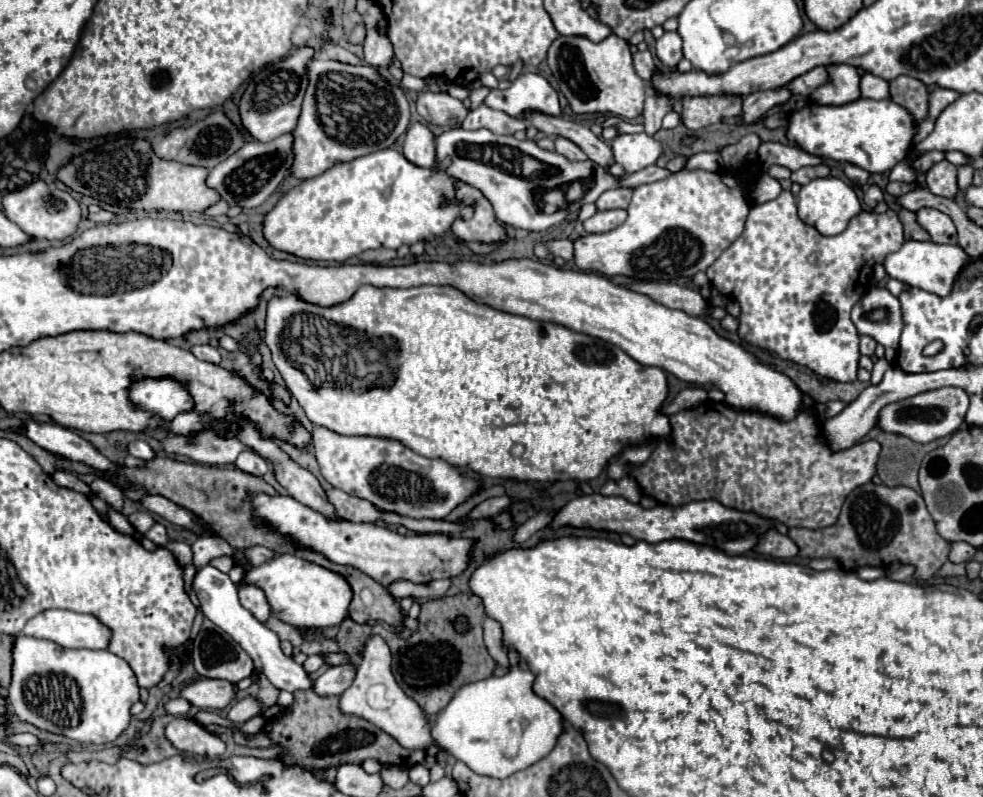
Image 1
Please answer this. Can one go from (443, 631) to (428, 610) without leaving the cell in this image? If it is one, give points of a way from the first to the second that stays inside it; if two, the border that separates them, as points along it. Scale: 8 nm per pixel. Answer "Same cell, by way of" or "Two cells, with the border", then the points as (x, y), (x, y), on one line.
Same cell, by way of (439, 621)

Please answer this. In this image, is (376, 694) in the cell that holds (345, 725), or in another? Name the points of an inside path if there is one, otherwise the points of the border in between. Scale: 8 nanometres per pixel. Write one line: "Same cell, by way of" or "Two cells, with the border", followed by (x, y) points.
Two cells, with the border (338, 697), (340, 711), (369, 720), (376, 727), (393, 736), (403, 748), (426, 751)

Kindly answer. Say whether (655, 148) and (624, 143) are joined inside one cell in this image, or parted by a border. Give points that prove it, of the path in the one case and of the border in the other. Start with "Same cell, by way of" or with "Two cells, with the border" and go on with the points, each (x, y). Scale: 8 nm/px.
Same cell, by way of (640, 146)

